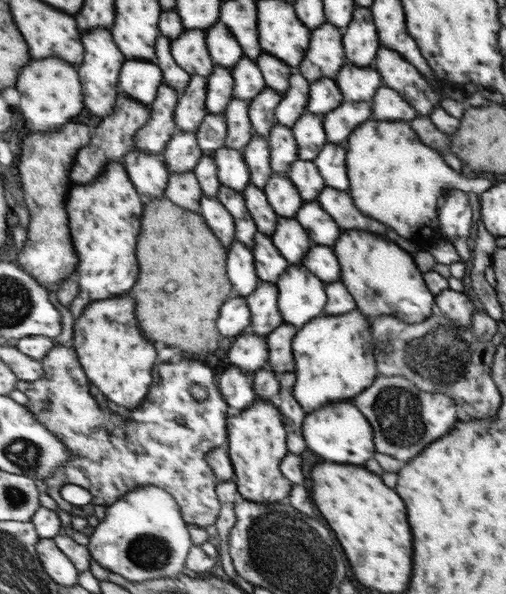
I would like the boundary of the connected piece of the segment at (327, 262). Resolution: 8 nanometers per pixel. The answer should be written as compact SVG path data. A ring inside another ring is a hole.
M314 245L304 258L303 264L329 284L341 279L342 266L333 247Z

